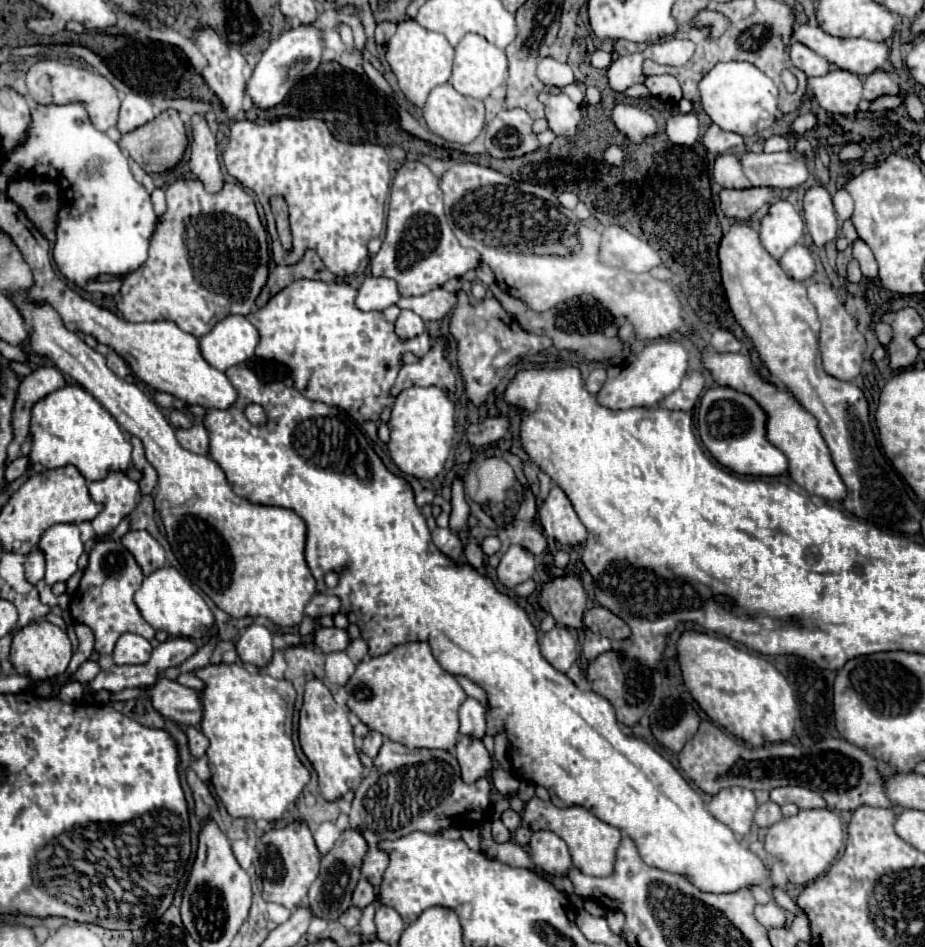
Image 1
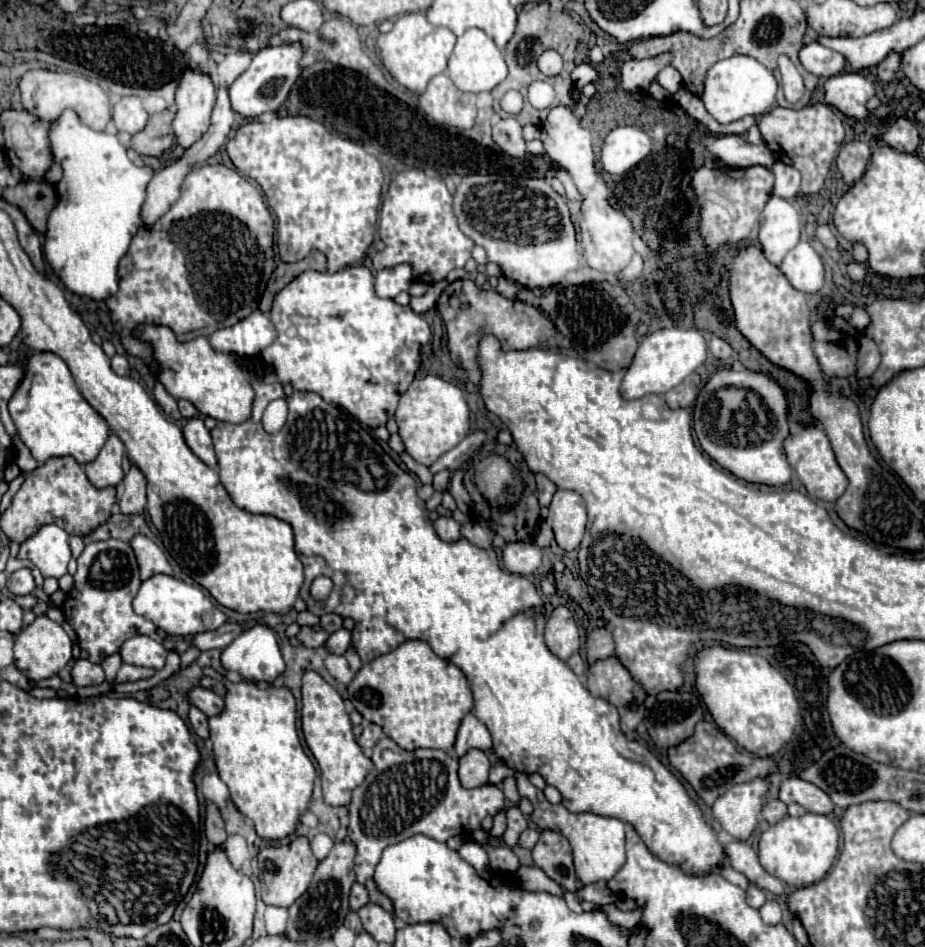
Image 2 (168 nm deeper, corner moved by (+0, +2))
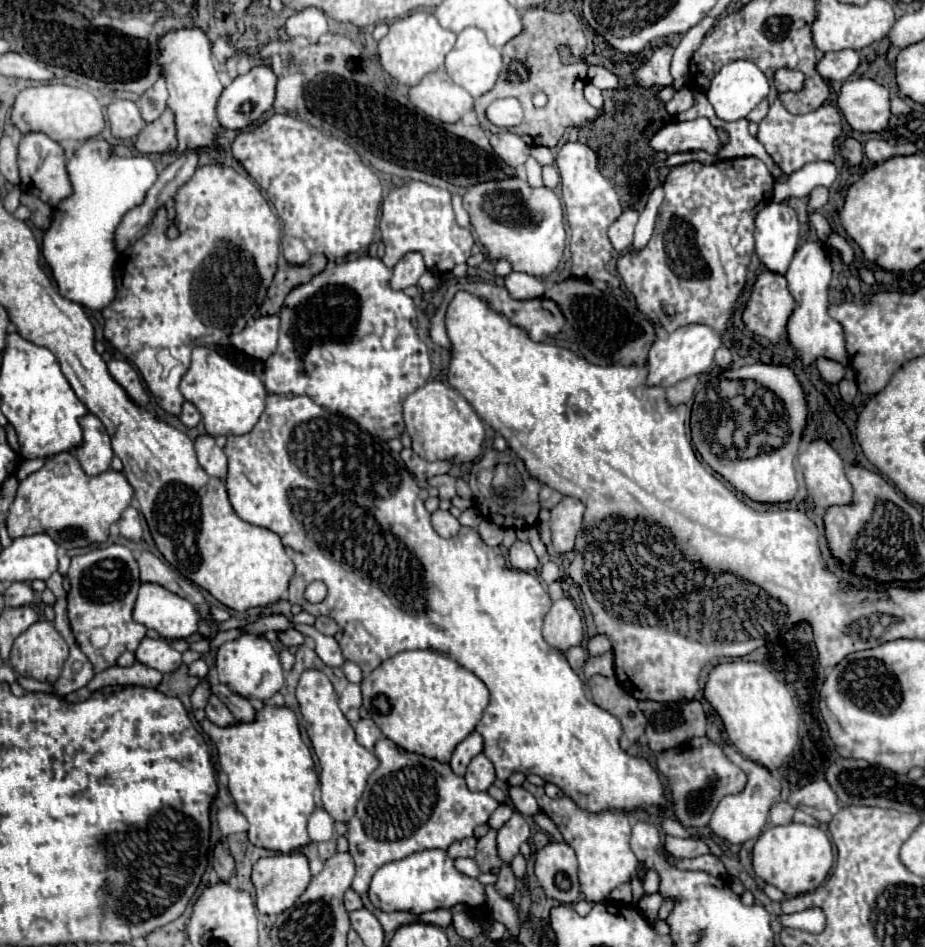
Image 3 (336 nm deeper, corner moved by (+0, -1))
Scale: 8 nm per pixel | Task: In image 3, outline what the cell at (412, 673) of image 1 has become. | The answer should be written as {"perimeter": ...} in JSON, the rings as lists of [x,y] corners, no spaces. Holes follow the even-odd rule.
{"perimeter":[[[404,650],[362,678],[362,706],[382,734],[406,752],[450,762],[454,748],[476,728],[488,706],[486,684],[436,650]]]}

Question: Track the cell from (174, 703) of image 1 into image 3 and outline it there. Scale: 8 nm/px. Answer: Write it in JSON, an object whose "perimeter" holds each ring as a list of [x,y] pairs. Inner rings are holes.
{"perimeter":[[[210,696],[208,706],[206,706],[206,718],[218,726],[228,726],[234,724],[236,718],[232,716],[232,712],[224,706],[224,702],[220,702],[216,696]]]}

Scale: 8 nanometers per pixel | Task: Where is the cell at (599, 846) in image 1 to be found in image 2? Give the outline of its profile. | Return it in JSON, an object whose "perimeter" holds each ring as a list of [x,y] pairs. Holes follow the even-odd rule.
{"perimeter":[[[514,773],[518,781],[518,791],[520,795],[528,797],[530,803],[534,805],[532,821],[540,829],[552,829],[560,831],[572,845],[574,851],[574,865],[576,865],[576,875],[582,885],[590,885],[596,881],[610,881],[626,863],[626,851],[624,851],[624,821],[612,819],[612,817],[602,817],[594,813],[570,813],[562,803],[552,805],[540,789],[536,789],[524,773]]]}

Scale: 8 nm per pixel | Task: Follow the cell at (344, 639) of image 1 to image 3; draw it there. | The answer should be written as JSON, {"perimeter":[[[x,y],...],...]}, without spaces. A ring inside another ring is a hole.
{"perimeter":[[[286,630],[286,632],[280,632],[278,638],[284,642],[284,646],[302,646],[306,642],[306,636],[300,634],[298,630]]]}

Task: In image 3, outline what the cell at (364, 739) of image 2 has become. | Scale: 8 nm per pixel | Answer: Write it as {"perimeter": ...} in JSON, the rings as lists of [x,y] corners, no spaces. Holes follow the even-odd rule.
{"perimeter":[[[370,718],[358,722],[358,726],[356,726],[356,740],[358,740],[358,744],[362,744],[368,750],[374,750],[374,744],[380,738],[382,738],[382,732]]]}

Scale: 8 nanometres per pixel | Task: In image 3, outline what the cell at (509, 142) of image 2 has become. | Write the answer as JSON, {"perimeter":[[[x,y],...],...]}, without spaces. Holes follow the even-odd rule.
{"perimeter":[[[510,130],[492,134],[490,144],[494,152],[498,152],[498,156],[502,156],[502,160],[506,160],[506,164],[510,164],[512,168],[522,166],[530,156],[530,146],[516,132],[510,132]]]}

